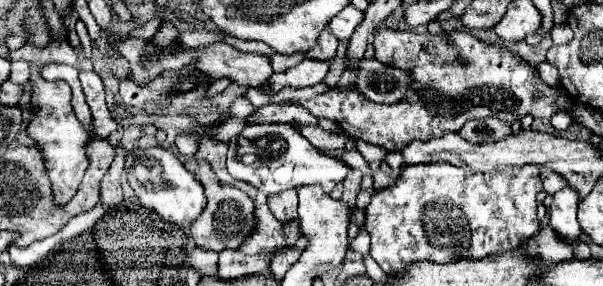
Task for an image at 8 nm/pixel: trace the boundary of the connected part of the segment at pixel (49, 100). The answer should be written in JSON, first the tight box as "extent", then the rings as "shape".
{"extent":[28,65,90,203],"shape":[[[32,65],[30,81],[34,83],[32,103],[38,105],[38,111],[36,111],[36,119],[28,125],[28,135],[32,139],[36,139],[36,147],[42,149],[42,155],[46,157],[46,171],[48,171],[48,177],[52,181],[56,201],[66,203],[74,197],[74,193],[80,185],[82,173],[86,171],[86,165],[88,165],[88,161],[86,161],[86,141],[90,137],[88,137],[88,131],[82,127],[82,123],[76,119],[76,115],[70,107],[72,91],[70,91],[66,81],[54,81],[54,83],[44,81],[40,77],[36,65]]]}

